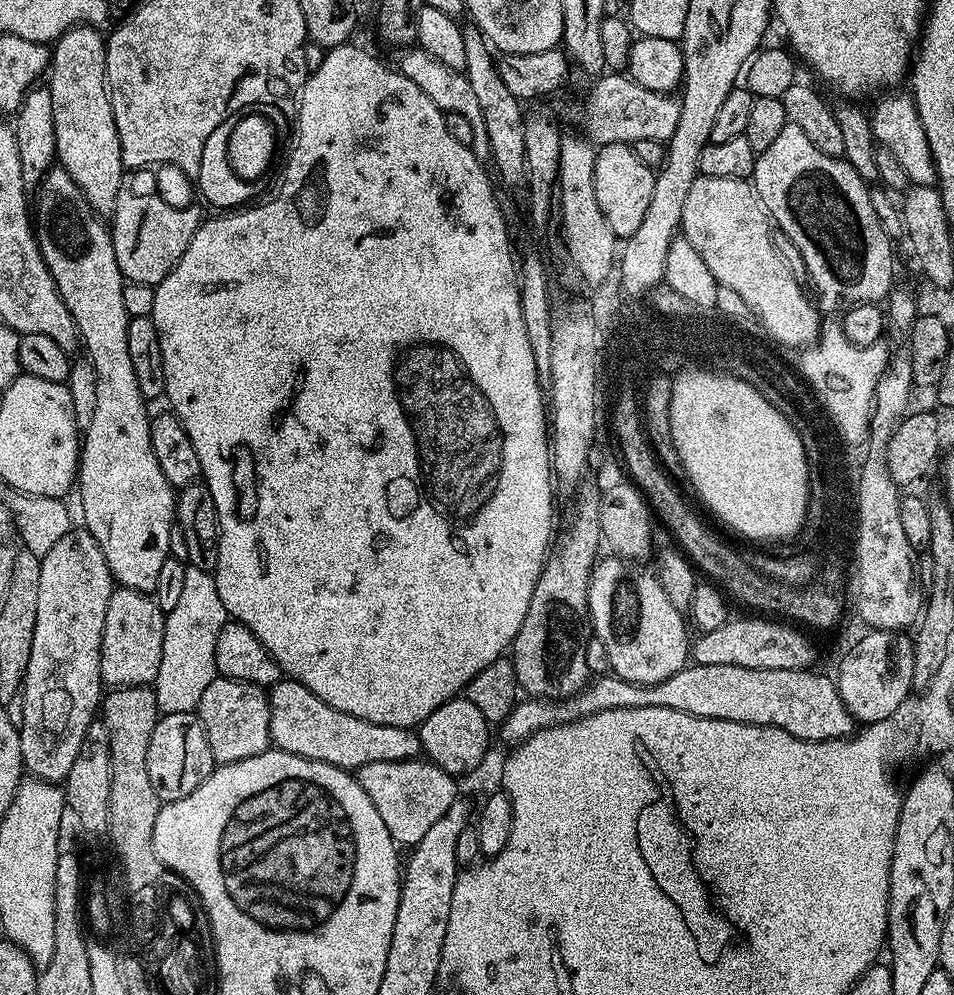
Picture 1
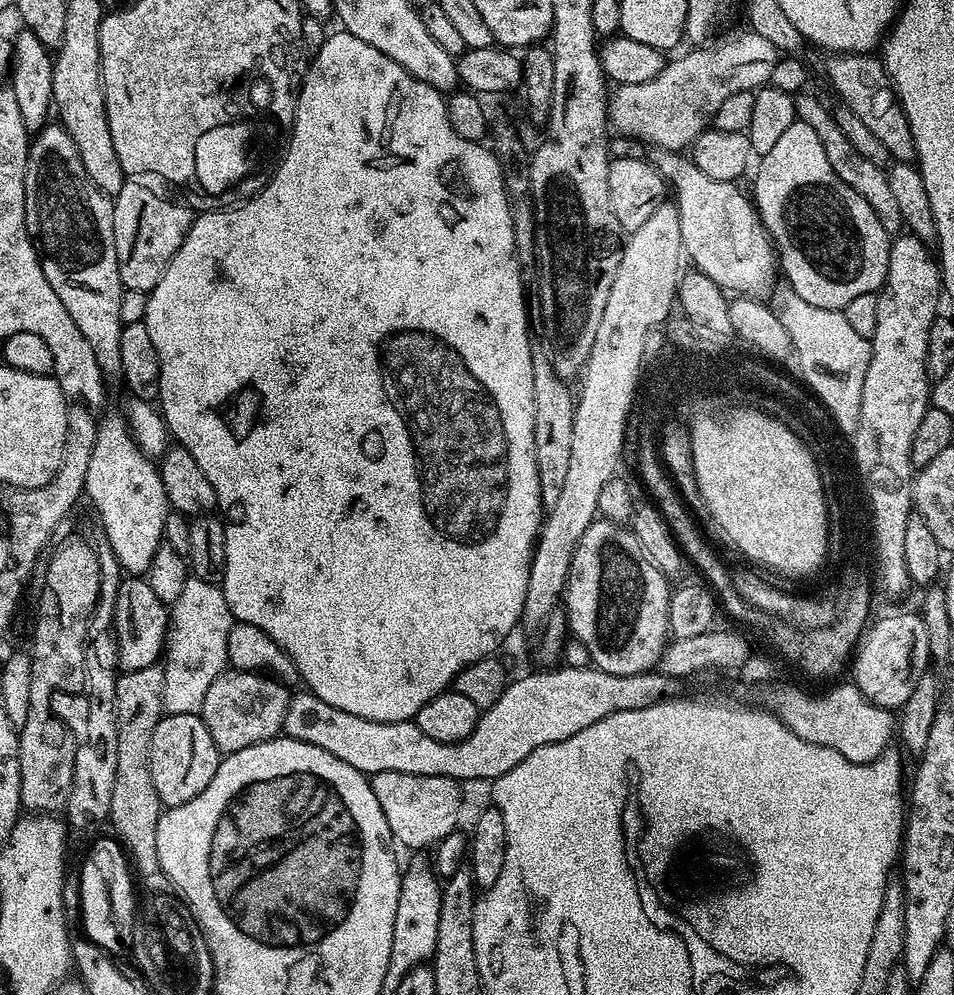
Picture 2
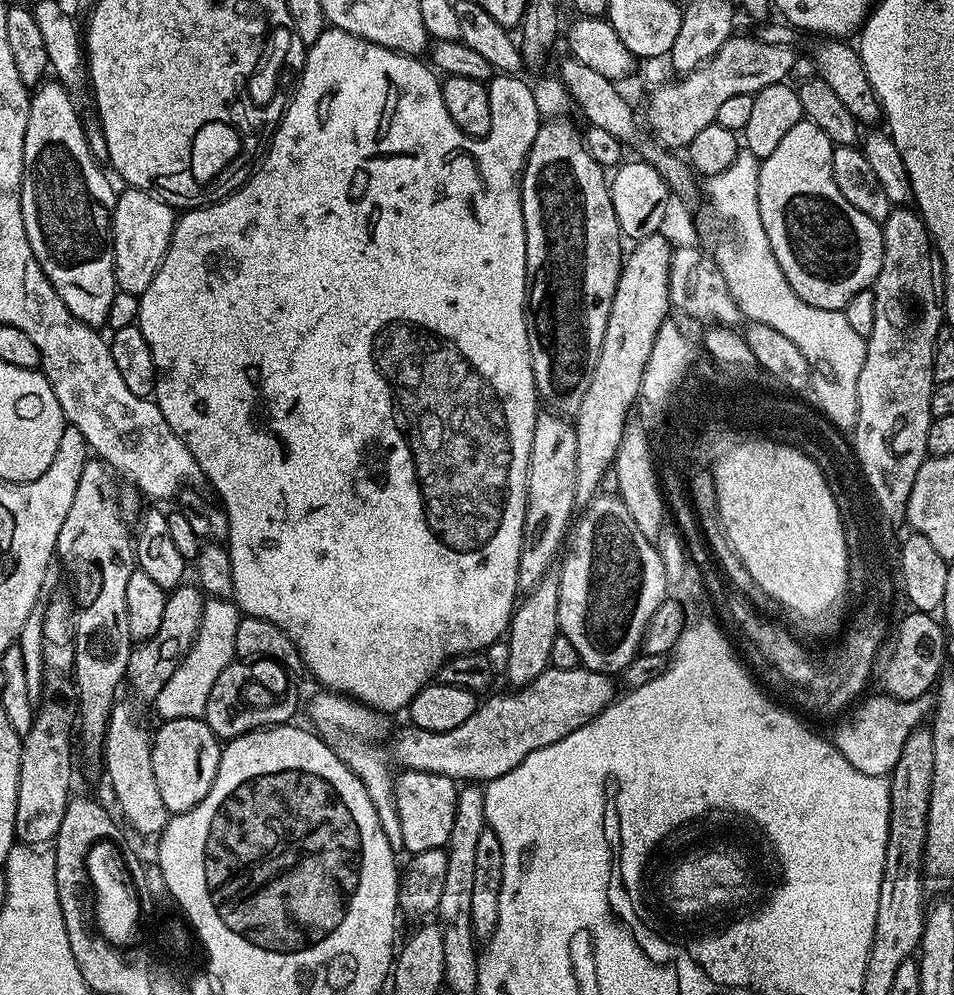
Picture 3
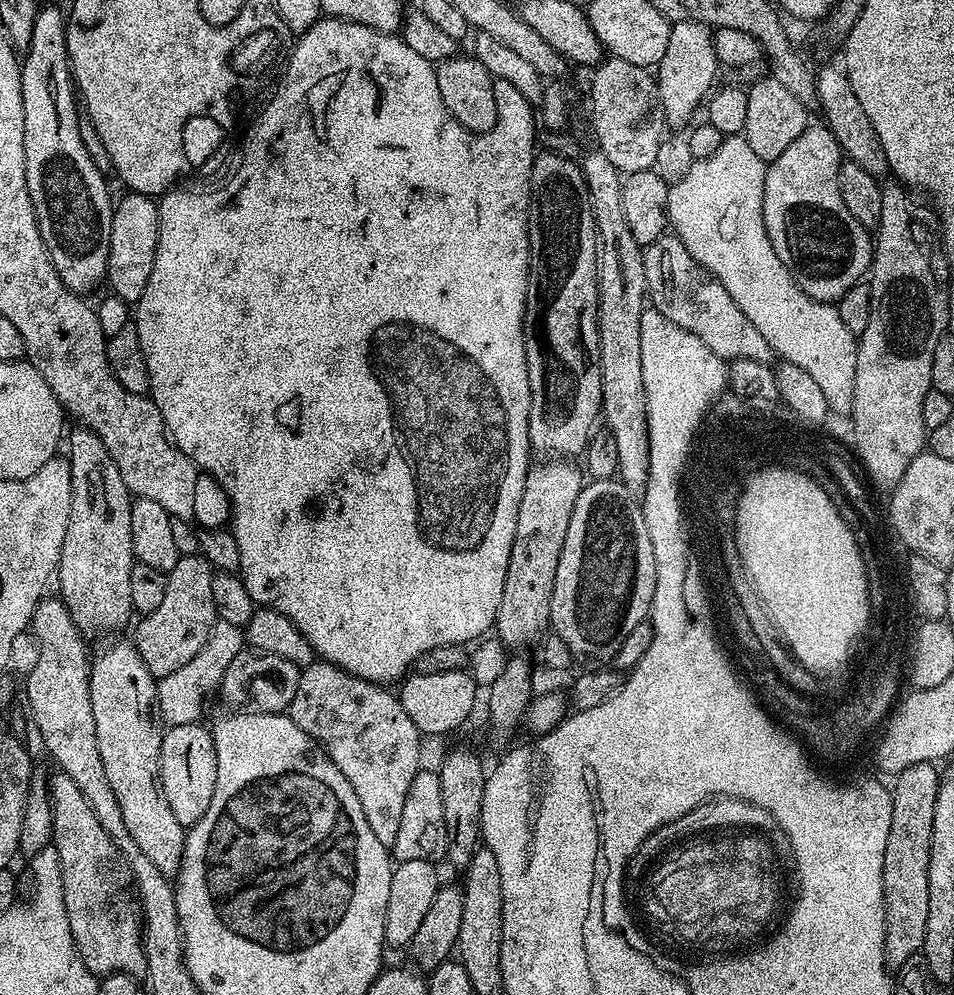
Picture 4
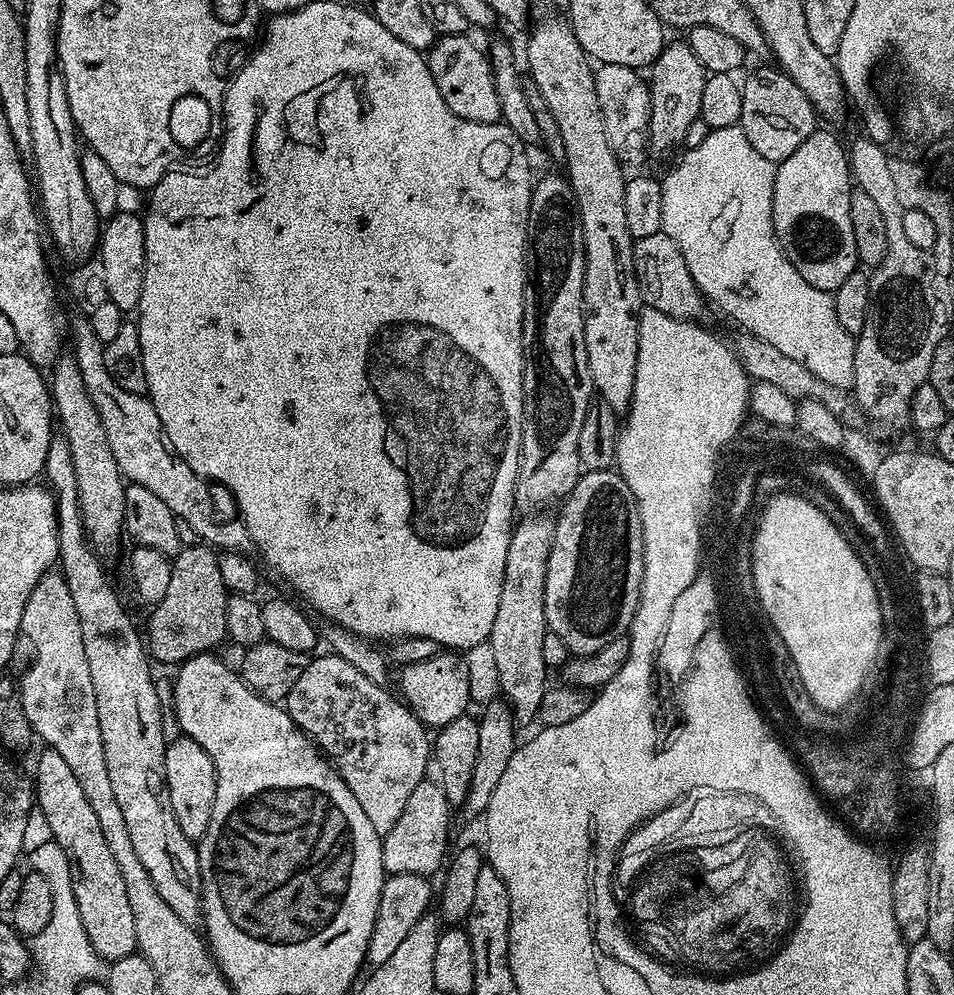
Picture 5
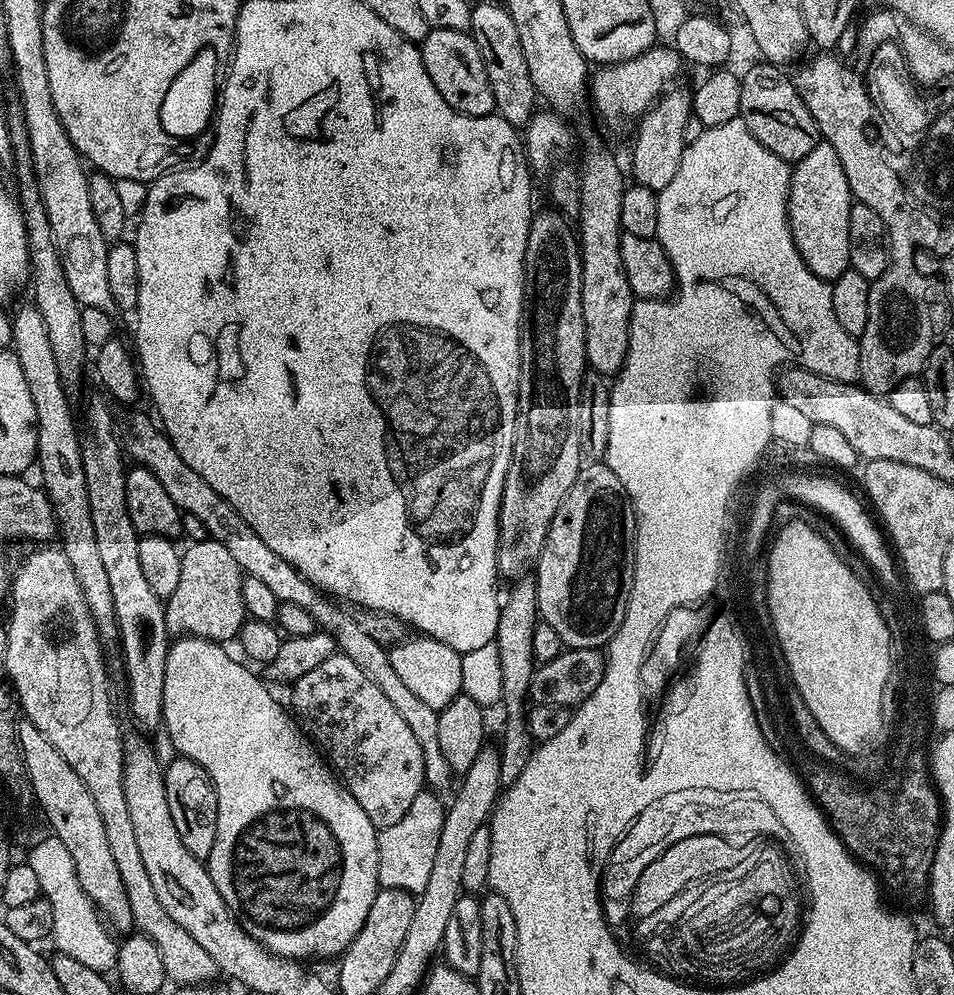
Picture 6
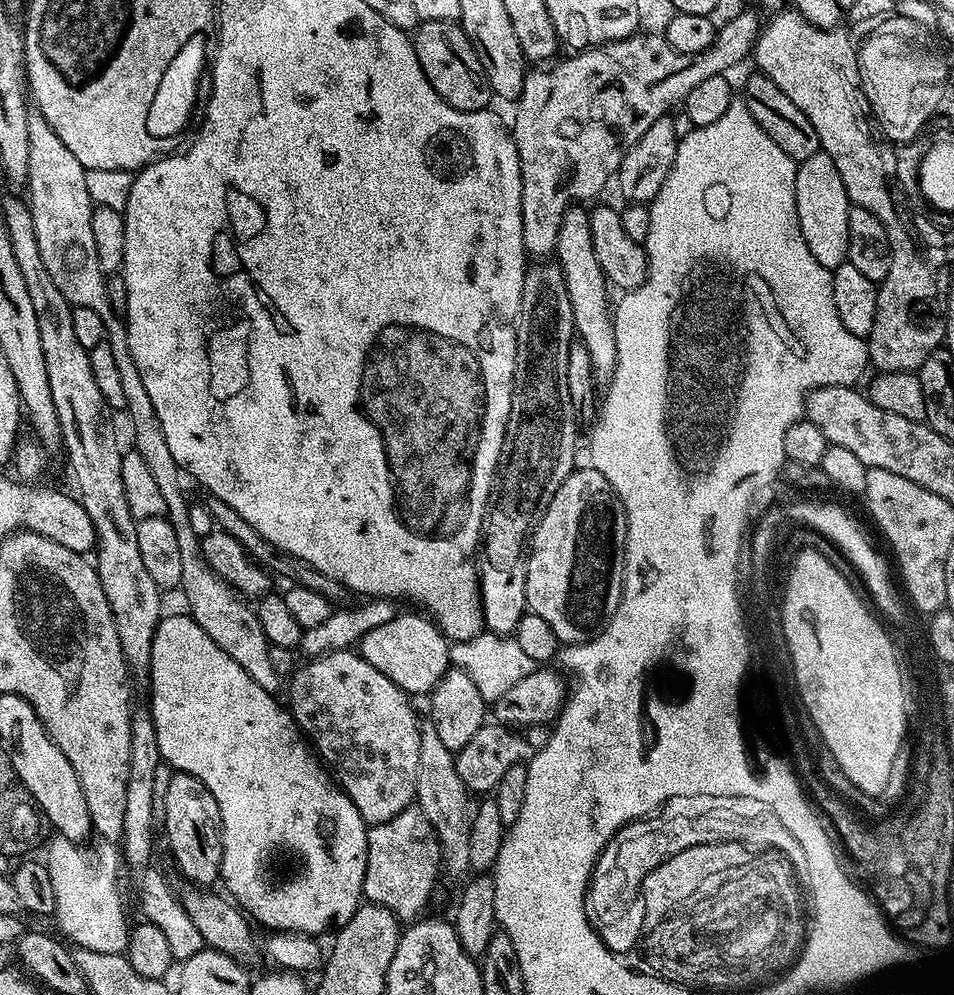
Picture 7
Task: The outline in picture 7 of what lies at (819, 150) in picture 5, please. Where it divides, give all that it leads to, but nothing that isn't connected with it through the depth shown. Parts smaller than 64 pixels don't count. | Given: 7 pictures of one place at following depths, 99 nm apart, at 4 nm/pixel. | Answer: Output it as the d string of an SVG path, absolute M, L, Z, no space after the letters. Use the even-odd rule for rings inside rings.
M821 150L810 154L810 158L799 161L794 182L794 198L798 210L798 226L802 230L802 238L806 238L806 247L810 250L810 254L814 254L814 258L818 262L822 262L822 266L826 266L829 270L845 263L848 259L848 209L850 201L846 194L846 186L842 186L842 174L838 174L838 166L834 166L830 154Z

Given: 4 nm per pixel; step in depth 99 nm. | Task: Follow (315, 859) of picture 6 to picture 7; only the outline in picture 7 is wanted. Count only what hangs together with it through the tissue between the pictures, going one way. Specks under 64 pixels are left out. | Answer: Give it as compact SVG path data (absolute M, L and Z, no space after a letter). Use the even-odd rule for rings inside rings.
M191 615L168 616L161 619L154 634L152 643L152 667L150 669L150 681L152 680L152 704L150 711L154 728L158 734L158 750L163 763L169 768L185 772L191 776L197 776L214 794L214 802L218 802L220 811L220 825L222 826L222 866L220 867L220 880L224 884L223 891L253 921L265 924L272 932L304 932L307 936L323 937L323 932L331 933L338 930L360 909L364 894L364 875L366 874L366 854L368 853L368 830L369 825L365 824L362 814L358 814L358 806L350 802L343 788L336 783L335 779L326 771L325 765L314 755L309 741L305 739L296 721L293 720L291 711L283 703L276 701L273 693L262 690L202 626L193 620Z

